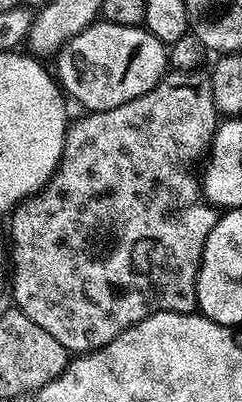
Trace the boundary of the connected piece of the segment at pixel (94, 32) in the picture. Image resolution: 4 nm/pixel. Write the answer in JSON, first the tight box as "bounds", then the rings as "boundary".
{"bounds":[55,22,167,112],"boundary":[[[95,22],[75,34],[75,38],[66,40],[55,57],[55,63],[55,76],[66,97],[74,96],[89,112],[106,112],[115,106],[123,106],[123,102],[131,102],[131,98],[139,98],[139,94],[147,94],[147,90],[161,81],[167,71],[167,45],[152,36],[144,26],[132,28]]]}

